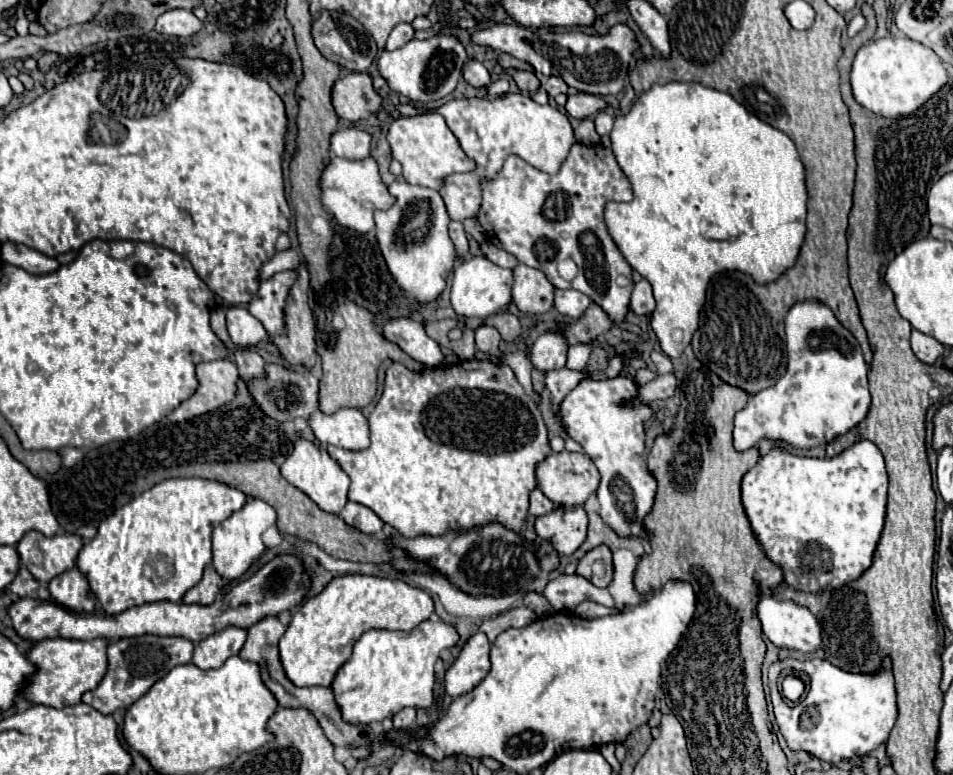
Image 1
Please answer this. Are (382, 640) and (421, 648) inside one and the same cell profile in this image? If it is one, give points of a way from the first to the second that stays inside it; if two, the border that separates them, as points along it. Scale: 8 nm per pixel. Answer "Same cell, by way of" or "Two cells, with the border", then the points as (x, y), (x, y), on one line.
Same cell, by way of (393, 637)

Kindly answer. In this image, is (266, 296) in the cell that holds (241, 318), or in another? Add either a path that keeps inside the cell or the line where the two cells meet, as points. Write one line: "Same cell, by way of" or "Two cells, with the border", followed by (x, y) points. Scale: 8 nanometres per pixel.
Two cells, with the border (246, 306), (249, 313), (263, 324), (268, 340)

